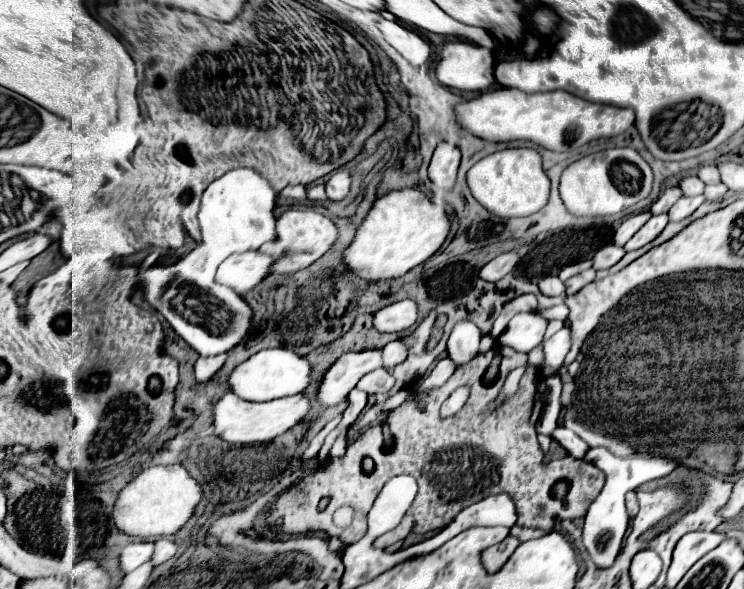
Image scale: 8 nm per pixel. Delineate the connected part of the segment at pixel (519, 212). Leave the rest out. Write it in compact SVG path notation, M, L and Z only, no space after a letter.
M506 148L476 162L466 174L472 196L494 216L518 218L542 210L548 202L550 180L542 170L540 154L532 148Z

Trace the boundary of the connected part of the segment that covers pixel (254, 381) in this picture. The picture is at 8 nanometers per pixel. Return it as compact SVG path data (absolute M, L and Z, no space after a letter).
M288 348L260 350L258 354L250 356L246 362L238 364L228 376L230 390L242 400L252 400L252 402L268 402L274 398L300 394L308 386L308 382L310 382L310 364Z

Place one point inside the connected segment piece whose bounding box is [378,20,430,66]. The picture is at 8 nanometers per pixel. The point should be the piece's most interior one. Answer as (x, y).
(415, 49)

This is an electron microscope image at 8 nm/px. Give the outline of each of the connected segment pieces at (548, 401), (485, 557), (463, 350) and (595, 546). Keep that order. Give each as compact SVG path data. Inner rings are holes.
M550 376L545 379L548 390L542 398L543 410L540 414L540 420L538 420L538 434L546 434L550 436L556 428L558 428L558 418L560 418L560 412L562 412L562 400L560 400L560 394L562 394L562 380L560 376Z
M506 536L500 544L496 544L496 546L488 548L488 550L484 550L484 552L482 552L482 564L484 564L484 568L486 568L488 572L498 572L498 570L506 564L506 560L512 556L512 552L514 552L514 548L516 548L518 544L520 544L518 538Z
M460 320L448 338L448 356L456 362L456 366L466 364L478 354L478 344L480 344L480 330L474 322L470 320Z
M592 448L584 460L592 462L594 466L598 466L604 474L606 474L606 484L600 492L600 496L590 504L590 510L584 518L584 534L582 534L582 542L592 558L592 562L598 568L608 568L614 564L618 552L620 552L620 544L628 526L628 512L624 510L624 498L630 490L642 486L644 482L656 480L656 478L664 478L670 472L674 472L680 466L680 460L674 458L672 454L660 454L660 452L648 452L648 450L636 450L628 456L616 456L612 454L608 448Z

